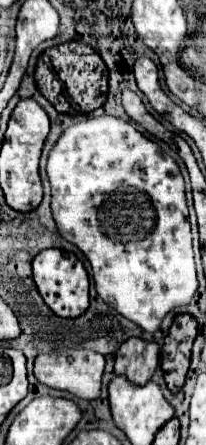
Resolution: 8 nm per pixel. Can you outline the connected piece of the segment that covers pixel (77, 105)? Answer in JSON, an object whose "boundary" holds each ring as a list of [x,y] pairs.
{"boundary":[[[69,41],[43,51],[35,69],[35,83],[41,95],[67,115],[85,115],[101,107],[107,99],[107,67],[103,59],[85,43]]]}

